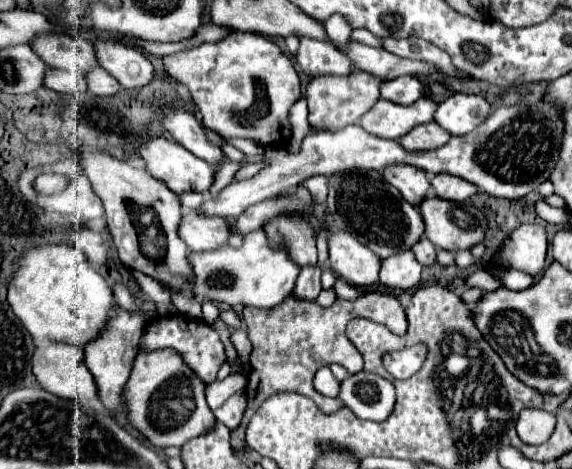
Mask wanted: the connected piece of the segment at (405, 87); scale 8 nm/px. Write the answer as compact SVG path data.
M403 75L399 79L385 79L379 85L379 91L381 91L381 99L387 99L399 105L411 105L413 101L425 95L425 87L421 85L421 81L411 75Z

